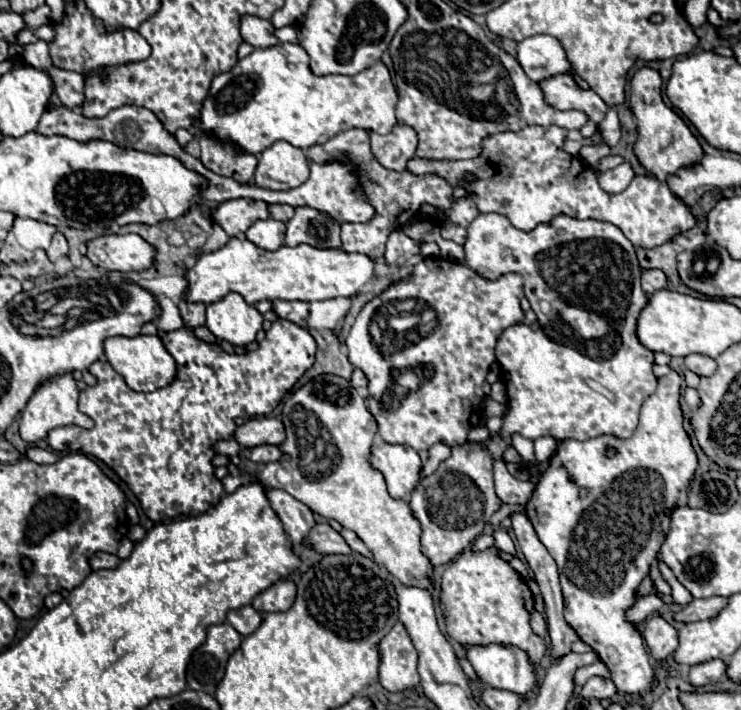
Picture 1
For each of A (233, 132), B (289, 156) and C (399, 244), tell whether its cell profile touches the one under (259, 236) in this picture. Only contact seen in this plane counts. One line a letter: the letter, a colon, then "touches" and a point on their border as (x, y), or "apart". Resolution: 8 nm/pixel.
A: apart
B: apart
C: apart

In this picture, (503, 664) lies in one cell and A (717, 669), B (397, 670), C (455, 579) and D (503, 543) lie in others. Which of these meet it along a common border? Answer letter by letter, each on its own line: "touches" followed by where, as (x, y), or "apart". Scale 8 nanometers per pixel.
A: apart
B: apart
C: touches (504, 644)
D: apart

